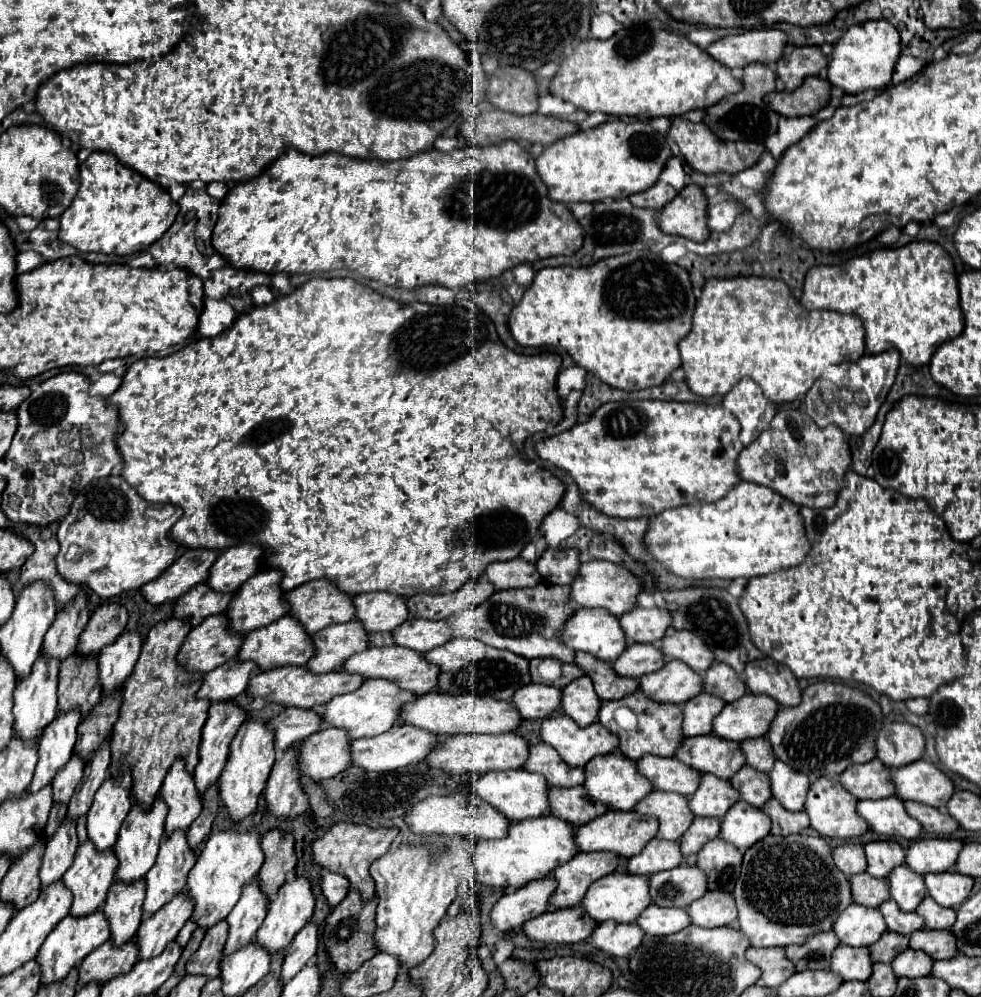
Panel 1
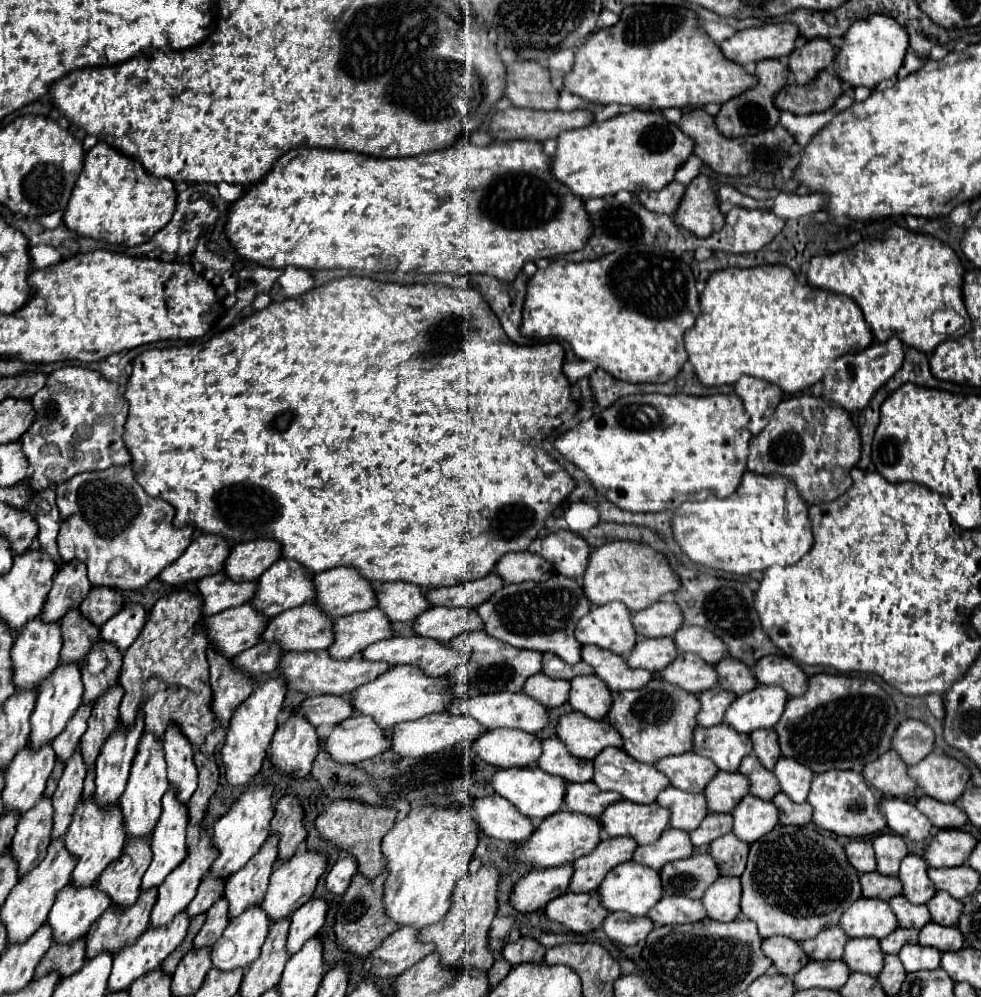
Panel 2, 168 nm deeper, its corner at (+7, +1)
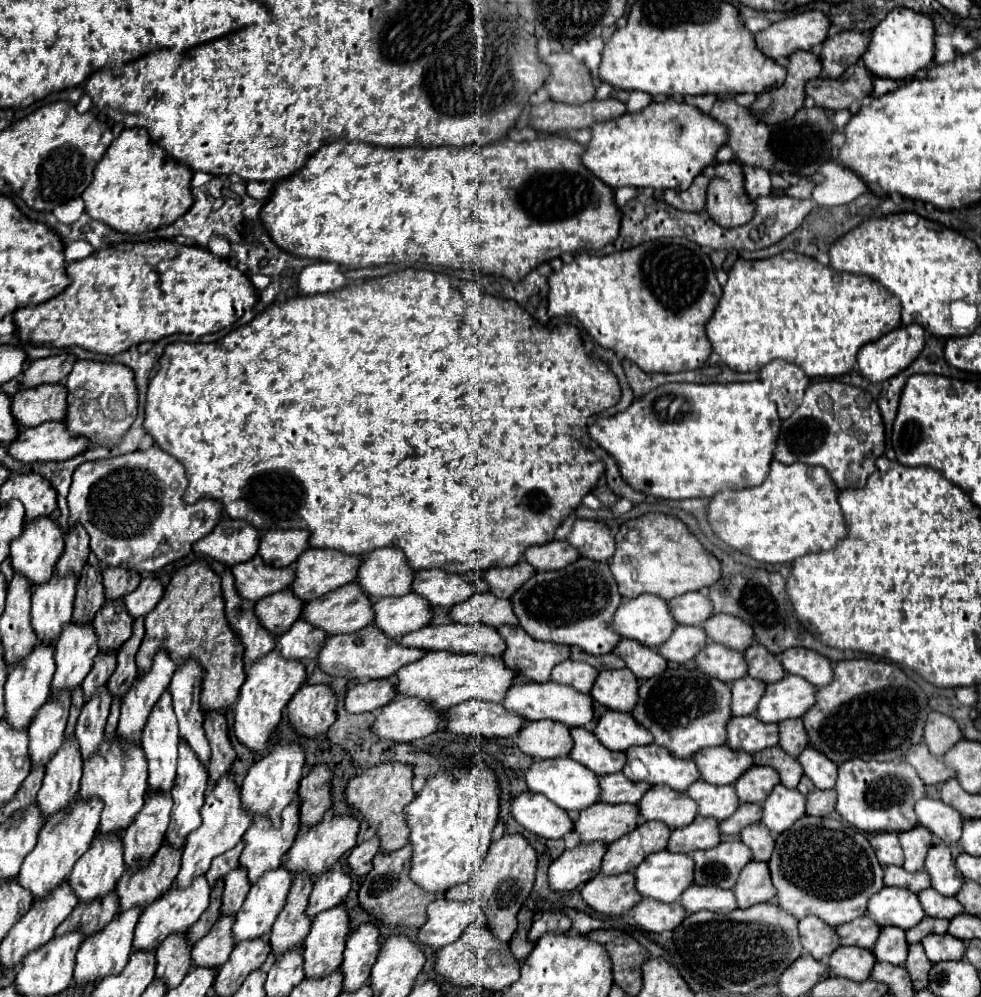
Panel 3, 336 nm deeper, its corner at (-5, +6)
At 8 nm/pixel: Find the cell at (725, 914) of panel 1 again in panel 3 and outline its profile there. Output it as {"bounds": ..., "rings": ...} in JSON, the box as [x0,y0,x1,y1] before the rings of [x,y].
{"bounds":[734,860,776,908],"rings":[[[756,860],[750,862],[740,874],[734,886],[734,894],[740,908],[750,908],[760,902],[772,902],[776,898],[776,888],[772,886],[768,864]]]}

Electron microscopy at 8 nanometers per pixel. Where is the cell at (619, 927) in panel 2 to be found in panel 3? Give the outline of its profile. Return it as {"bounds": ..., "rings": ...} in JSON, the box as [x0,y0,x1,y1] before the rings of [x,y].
{"bounds":[632,898,686,932],"rings":[[[644,898],[640,904],[632,908],[632,914],[636,924],[646,932],[674,930],[686,918],[686,910],[680,902],[662,904],[654,898]]]}

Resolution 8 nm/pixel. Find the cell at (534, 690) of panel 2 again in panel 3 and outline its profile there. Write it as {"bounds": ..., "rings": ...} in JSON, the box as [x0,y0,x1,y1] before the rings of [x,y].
{"bounds":[552,660,598,694],"rings":[[[566,660],[552,670],[554,682],[568,684],[580,692],[586,692],[586,694],[592,690],[592,682],[596,682],[596,678],[598,678],[598,670],[586,662]]]}

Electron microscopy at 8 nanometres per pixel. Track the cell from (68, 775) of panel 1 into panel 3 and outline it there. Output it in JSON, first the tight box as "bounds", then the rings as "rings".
{"bounds":[82,652,116,700],"rings":[[[98,652],[94,656],[94,664],[92,664],[88,676],[82,682],[86,700],[92,696],[92,692],[96,692],[98,686],[108,682],[110,674],[114,672],[114,668],[116,668],[116,652]]]}

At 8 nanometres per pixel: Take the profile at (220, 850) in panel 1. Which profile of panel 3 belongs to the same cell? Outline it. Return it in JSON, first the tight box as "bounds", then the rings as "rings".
{"bounds":[242,742,306,826],"rings":[[[278,742],[266,756],[262,756],[252,764],[252,768],[248,770],[242,782],[242,804],[250,810],[252,816],[264,814],[276,826],[280,826],[280,812],[298,794],[298,786],[304,770],[304,756],[306,756],[306,750],[298,742],[288,742],[288,744]]]}

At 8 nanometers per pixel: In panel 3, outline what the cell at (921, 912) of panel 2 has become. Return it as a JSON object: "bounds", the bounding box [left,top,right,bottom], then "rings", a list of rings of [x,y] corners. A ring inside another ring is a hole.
{"bounds":[918,888,964,920],"rings":[[[928,888],[924,892],[918,892],[918,898],[926,910],[928,916],[940,916],[940,918],[948,918],[952,920],[954,916],[964,912],[964,906],[956,900],[956,898],[948,898],[938,894],[934,888]],[[934,912],[954,912],[954,914],[934,914]]]}

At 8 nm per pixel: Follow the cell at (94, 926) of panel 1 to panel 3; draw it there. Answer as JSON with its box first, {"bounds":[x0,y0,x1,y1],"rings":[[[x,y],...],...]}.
{"bounds":[68,832,126,902],"rings":[[[96,832],[94,840],[90,842],[90,848],[80,856],[80,860],[74,864],[72,874],[68,876],[68,882],[74,888],[80,902],[100,898],[116,886],[116,880],[122,876],[122,872],[126,868],[122,854],[124,854],[124,846],[122,846],[118,832],[110,832],[108,836],[100,836],[100,832]]]}

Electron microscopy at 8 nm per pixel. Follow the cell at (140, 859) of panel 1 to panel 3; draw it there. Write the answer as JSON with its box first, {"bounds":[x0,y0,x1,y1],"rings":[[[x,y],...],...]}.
{"bounds":[142,690,178,790],"rings":[[[168,690],[154,704],[144,730],[142,730],[142,748],[148,758],[148,786],[156,790],[170,790],[176,778],[176,758],[178,758],[178,722],[172,708],[172,696]]]}

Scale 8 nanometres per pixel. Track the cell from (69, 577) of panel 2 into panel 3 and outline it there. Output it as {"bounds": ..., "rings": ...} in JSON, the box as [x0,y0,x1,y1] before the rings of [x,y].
{"bounds":[56,524,88,576],"rings":[[[76,524],[70,526],[66,536],[64,536],[64,552],[60,556],[60,560],[56,562],[56,574],[64,576],[68,572],[82,572],[86,560],[88,560],[88,532]]]}

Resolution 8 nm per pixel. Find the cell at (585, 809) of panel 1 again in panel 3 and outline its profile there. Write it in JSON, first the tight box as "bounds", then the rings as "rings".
{"bounds":[600,772,650,804],"rings":[[[618,772],[618,774],[602,776],[600,778],[600,788],[602,788],[602,794],[600,794],[602,802],[638,804],[638,800],[644,796],[644,792],[648,792],[650,784],[632,782],[626,776],[622,776],[622,772]]]}

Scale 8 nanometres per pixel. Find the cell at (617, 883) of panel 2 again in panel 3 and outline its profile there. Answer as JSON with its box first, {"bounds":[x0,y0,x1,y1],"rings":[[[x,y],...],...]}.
{"bounds":[636,850,694,902],"rings":[[[668,850],[646,856],[636,868],[636,888],[646,898],[660,902],[676,902],[680,894],[692,886],[694,860],[688,854],[674,854]]]}

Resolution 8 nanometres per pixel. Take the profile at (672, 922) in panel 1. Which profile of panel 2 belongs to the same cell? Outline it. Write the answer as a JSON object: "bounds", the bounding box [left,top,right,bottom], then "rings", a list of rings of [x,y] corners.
{"bounds":[646,897,706,925],"rings":[[[662,897],[646,915],[654,925],[676,925],[676,923],[696,923],[706,917],[700,901],[686,897]]]}

